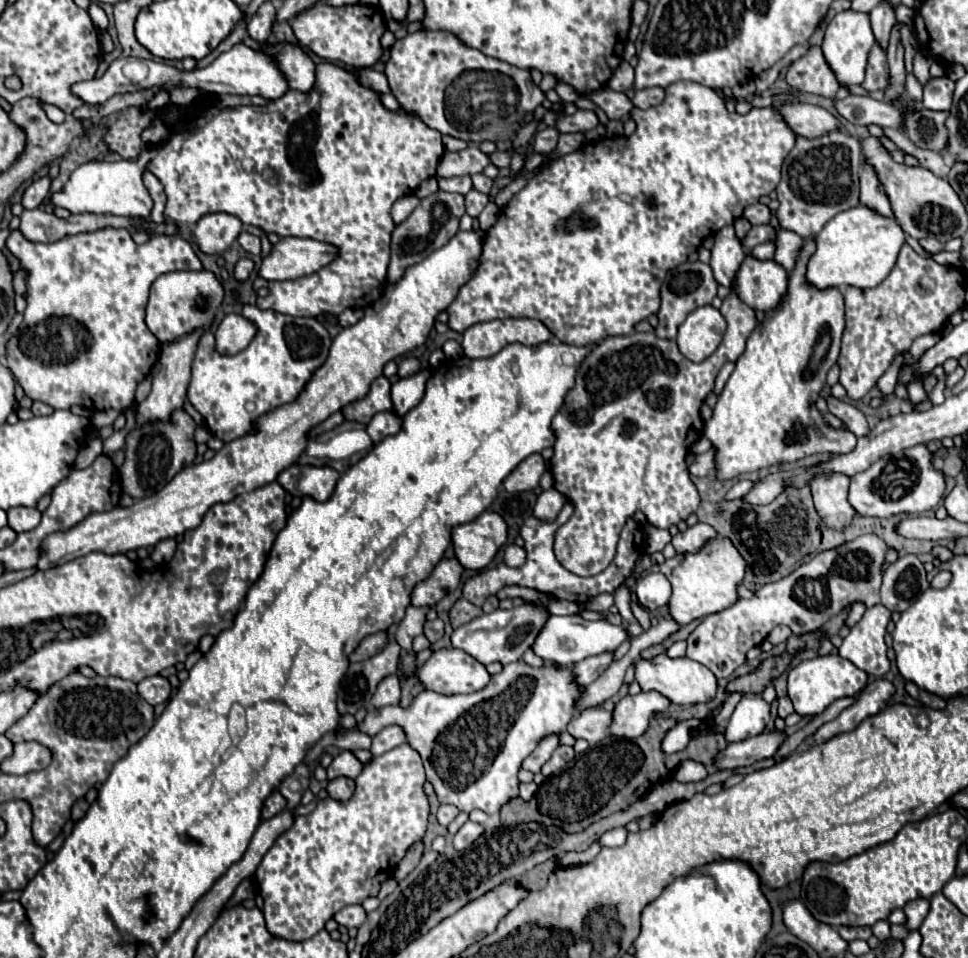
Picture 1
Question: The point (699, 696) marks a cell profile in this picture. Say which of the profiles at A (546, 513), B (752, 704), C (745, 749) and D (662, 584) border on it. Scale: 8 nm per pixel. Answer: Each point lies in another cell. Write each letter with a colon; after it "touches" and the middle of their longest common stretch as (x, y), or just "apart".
A: apart
B: apart
C: apart
D: apart

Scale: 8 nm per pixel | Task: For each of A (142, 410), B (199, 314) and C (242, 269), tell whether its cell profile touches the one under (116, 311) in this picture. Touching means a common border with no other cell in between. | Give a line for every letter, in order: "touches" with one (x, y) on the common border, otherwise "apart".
A: touches (159, 353)
B: touches (149, 292)
C: apart

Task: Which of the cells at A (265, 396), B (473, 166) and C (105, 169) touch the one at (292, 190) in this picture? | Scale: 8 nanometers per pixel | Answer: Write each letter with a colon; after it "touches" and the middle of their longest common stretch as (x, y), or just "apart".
A: touches (283, 312)
B: touches (438, 163)
C: touches (153, 157)

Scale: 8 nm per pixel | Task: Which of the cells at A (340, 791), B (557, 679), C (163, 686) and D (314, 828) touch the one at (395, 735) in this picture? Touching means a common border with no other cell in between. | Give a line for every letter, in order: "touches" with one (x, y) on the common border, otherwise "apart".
A: apart
B: touches (397, 725)
C: apart
D: touches (389, 750)

